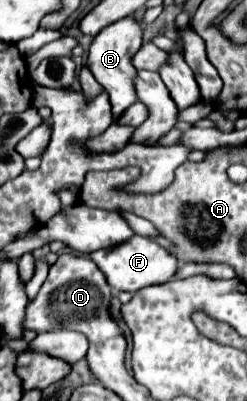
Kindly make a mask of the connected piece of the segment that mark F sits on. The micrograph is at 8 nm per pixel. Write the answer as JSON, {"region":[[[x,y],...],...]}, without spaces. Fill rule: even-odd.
{"region":[[[137,234],[131,236],[129,240],[125,240],[123,244],[95,250],[89,254],[89,258],[99,266],[99,270],[105,274],[105,278],[113,290],[119,290],[119,292],[125,290],[131,294],[137,292],[139,288],[145,288],[151,284],[163,284],[163,282],[171,280],[175,274],[175,268],[177,268],[177,260],[169,250],[165,250],[151,238],[137,236]]]}

